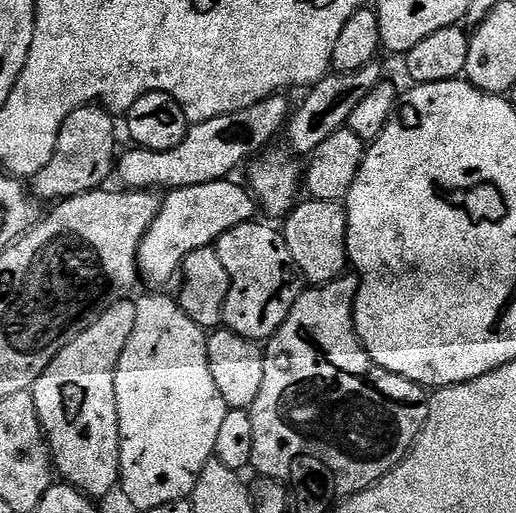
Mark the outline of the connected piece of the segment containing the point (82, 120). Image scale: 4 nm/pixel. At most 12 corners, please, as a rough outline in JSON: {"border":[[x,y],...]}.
{"border":[[74,109],[31,194],[59,201],[103,188],[118,163],[115,122]]}

